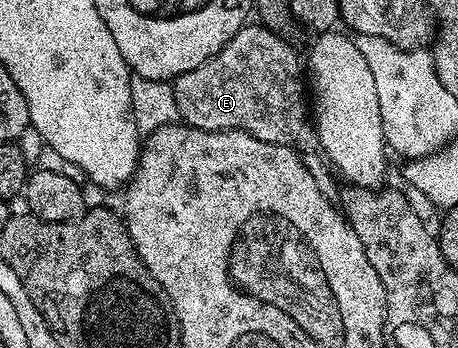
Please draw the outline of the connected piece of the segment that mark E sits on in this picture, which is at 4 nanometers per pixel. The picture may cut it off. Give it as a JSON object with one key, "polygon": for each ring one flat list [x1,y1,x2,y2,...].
{"polygon":[[260,23,245,24,211,59,195,67,195,71,187,71,174,77,171,84,177,104,177,116,192,129,241,129,260,137,266,143,288,146,292,146,293,140,305,129,307,81,303,76,302,58,297,58,296,51,281,35]]}

